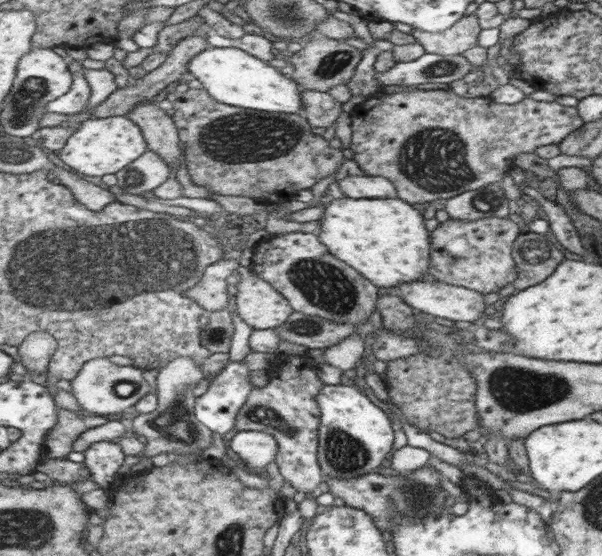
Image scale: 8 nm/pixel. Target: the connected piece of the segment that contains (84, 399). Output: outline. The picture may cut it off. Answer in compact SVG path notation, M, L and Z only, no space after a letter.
M108 357L90 360L71 382L71 393L82 408L94 415L122 414L126 408L135 404L146 394L152 392L144 379L144 372L135 364L120 366L110 362Z

